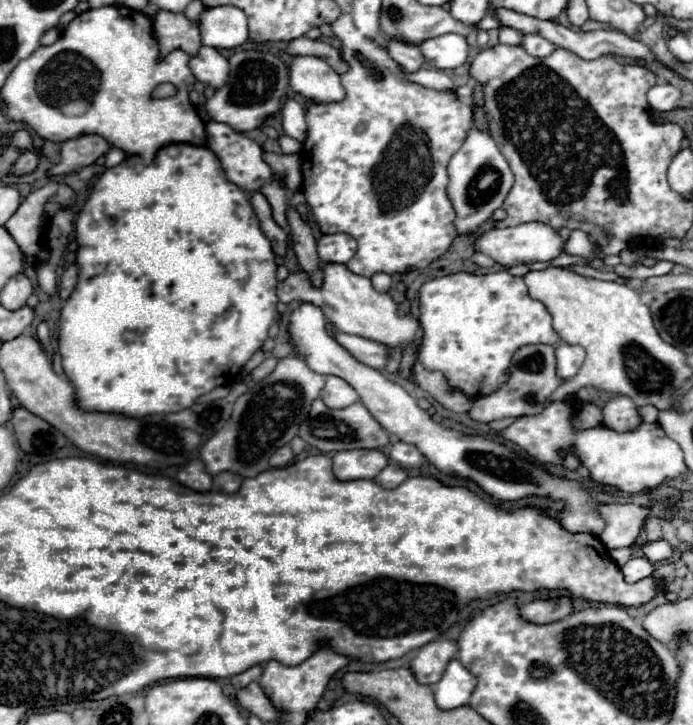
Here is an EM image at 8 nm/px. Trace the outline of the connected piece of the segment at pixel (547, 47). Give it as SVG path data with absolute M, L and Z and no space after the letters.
M522 34L522 42L520 46L530 54L530 56L548 56L556 50L556 46L552 42L548 42L546 38L542 38L540 34Z

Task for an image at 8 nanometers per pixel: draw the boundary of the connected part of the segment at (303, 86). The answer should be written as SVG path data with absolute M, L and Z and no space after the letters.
M296 56L292 60L292 68L290 68L290 86L296 94L314 100L312 104L330 104L330 102L340 102L344 100L346 92L340 84L340 74L336 70L332 70L332 66L316 56Z

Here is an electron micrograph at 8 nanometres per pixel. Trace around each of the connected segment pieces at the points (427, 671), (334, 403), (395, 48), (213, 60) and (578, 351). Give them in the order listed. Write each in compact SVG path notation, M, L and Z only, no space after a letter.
M450 640L428 642L410 662L410 670L420 684L436 684L442 678L446 664L456 656L456 652L458 646Z
M326 376L326 386L322 390L322 400L328 408L346 408L354 402L358 402L358 396L356 396L356 390L344 382L342 378L338 376Z
M388 40L388 54L406 70L406 72L418 72L426 60L418 46L402 44L398 40Z
M202 46L198 56L190 58L190 68L198 82L216 90L224 86L224 80L228 80L228 60L210 46Z
M560 344L556 348L556 374L560 376L560 380L566 382L566 380L574 378L584 362L584 356L586 356L584 348Z

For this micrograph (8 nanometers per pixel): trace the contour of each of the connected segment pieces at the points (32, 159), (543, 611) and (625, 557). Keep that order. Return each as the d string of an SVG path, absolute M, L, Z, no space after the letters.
M26 150L10 168L10 174L14 176L24 176L24 174L32 174L36 170L36 154L32 150Z
M560 596L560 598L536 598L524 606L520 606L520 614L528 622L536 624L548 624L566 618L574 610L574 598Z
M632 548L608 550L608 556L610 556L610 560L612 560L614 564L618 564L618 566L624 566L624 564L630 560L630 556L632 556Z

